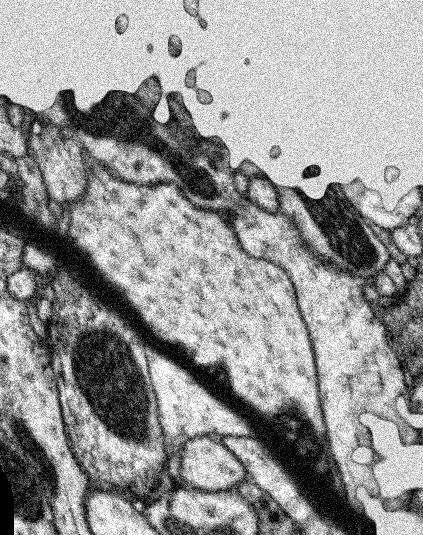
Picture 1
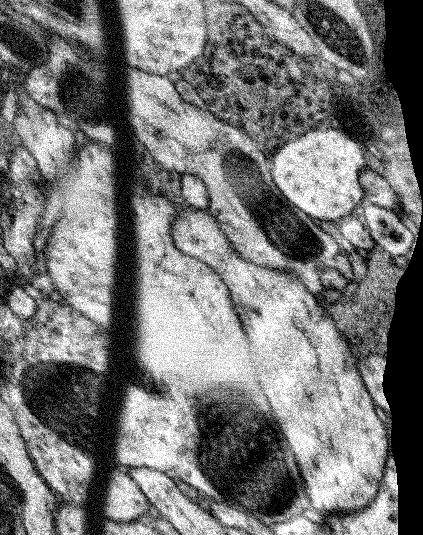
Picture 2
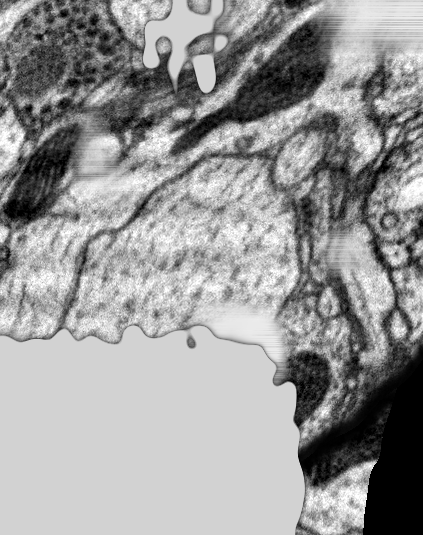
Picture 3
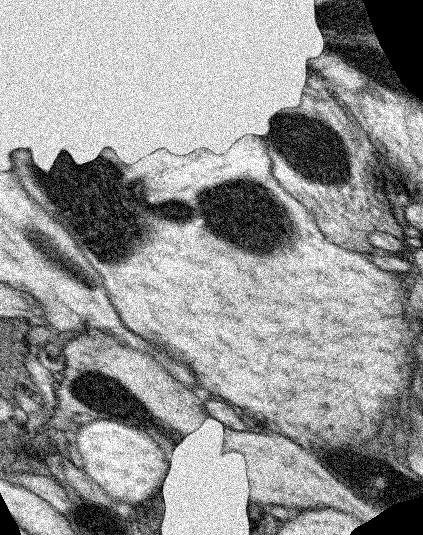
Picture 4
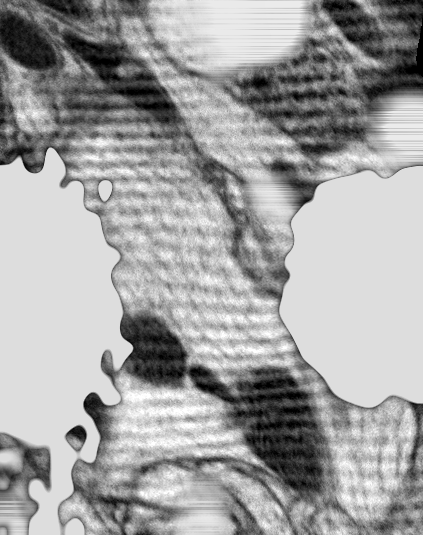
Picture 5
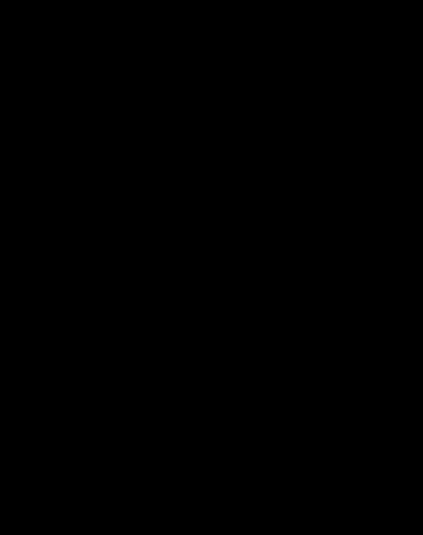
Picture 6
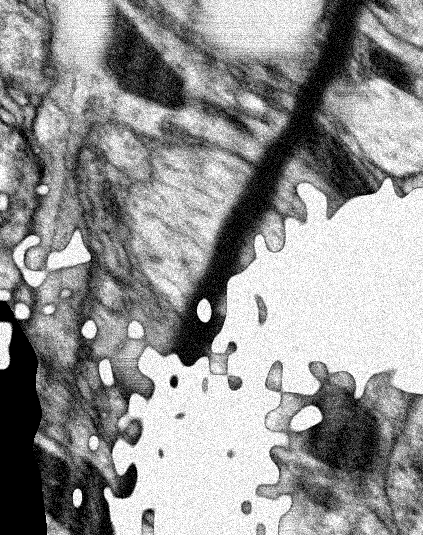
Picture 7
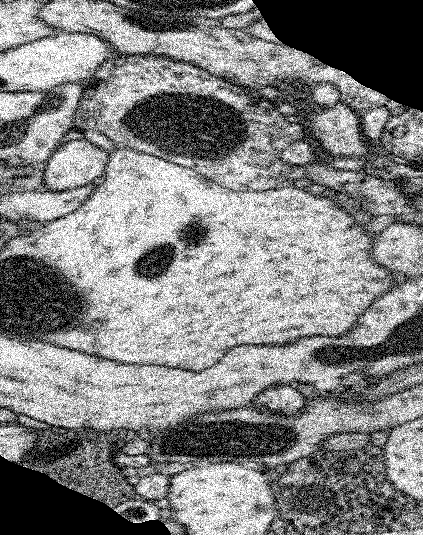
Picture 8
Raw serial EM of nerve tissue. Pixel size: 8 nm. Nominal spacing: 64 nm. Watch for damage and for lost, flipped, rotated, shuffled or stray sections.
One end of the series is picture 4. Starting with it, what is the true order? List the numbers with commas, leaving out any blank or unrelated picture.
4, 5, 2, 1, 8, 3, 7

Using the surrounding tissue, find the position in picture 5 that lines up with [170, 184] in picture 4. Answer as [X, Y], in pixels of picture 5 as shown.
[201, 406]

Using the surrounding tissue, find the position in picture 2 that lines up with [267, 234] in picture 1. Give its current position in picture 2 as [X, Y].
[200, 231]

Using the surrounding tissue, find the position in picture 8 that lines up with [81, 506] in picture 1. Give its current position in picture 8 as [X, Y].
[114, 32]

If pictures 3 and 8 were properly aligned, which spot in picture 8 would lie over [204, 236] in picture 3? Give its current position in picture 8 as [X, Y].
[268, 281]

